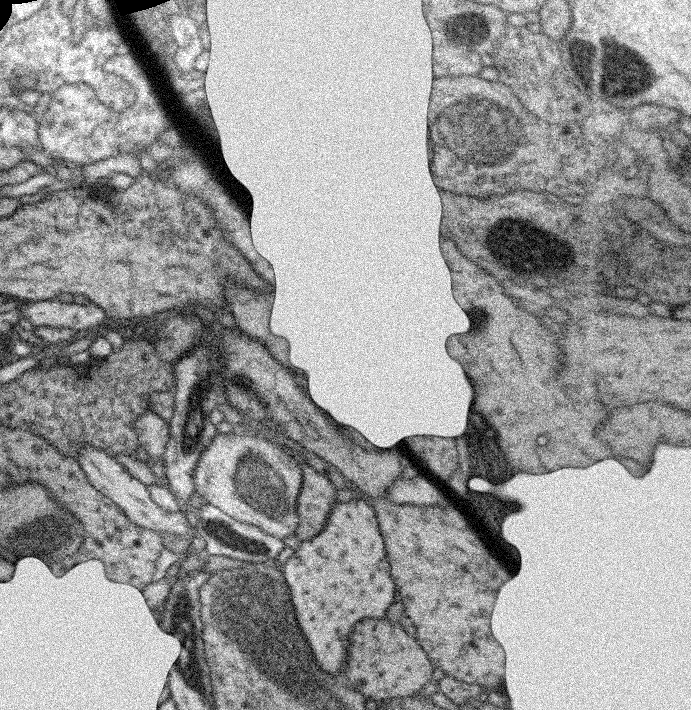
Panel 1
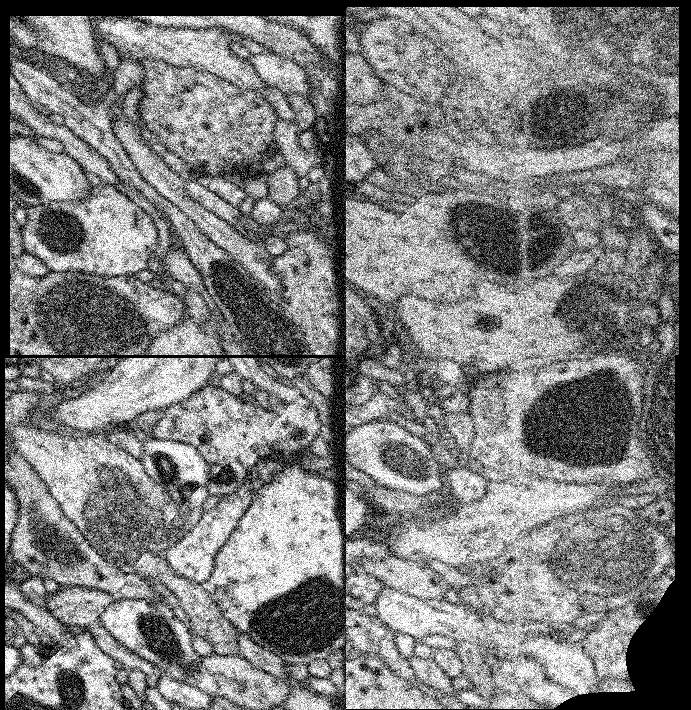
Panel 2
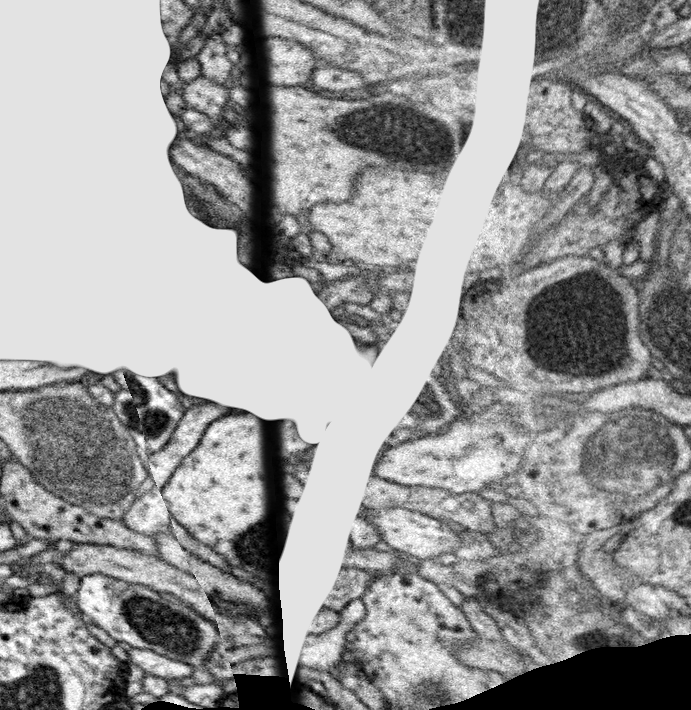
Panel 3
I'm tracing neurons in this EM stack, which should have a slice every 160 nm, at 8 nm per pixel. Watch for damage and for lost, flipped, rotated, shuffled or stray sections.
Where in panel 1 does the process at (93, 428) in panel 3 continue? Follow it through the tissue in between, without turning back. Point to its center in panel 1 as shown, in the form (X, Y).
(269, 692)

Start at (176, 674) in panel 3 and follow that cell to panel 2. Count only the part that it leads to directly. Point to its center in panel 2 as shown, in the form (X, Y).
(173, 691)

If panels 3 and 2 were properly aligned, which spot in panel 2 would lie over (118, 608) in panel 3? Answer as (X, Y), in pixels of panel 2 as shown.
(143, 637)

